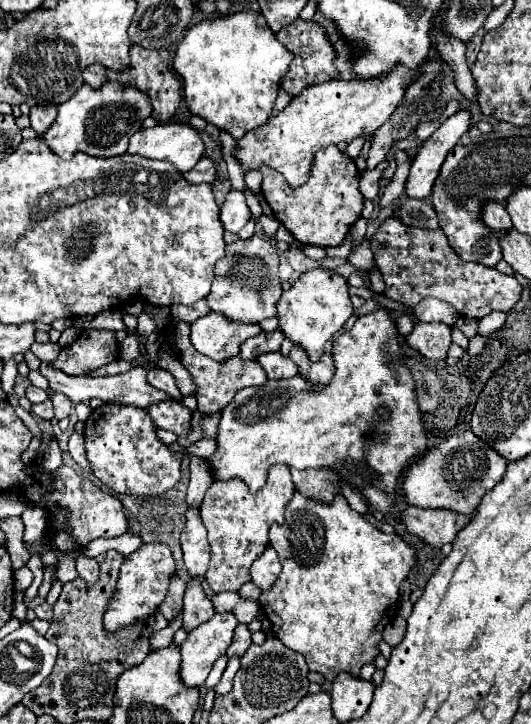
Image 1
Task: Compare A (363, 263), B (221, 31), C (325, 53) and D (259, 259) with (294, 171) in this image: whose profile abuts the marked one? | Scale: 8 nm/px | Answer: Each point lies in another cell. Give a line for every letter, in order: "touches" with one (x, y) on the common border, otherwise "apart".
A: apart
B: touches (256, 127)
C: touches (311, 86)
D: apart

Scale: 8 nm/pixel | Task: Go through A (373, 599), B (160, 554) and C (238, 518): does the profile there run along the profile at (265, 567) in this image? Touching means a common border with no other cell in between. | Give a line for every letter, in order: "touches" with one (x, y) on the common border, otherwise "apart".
A: touches (280, 567)
B: apart
C: touches (253, 562)

